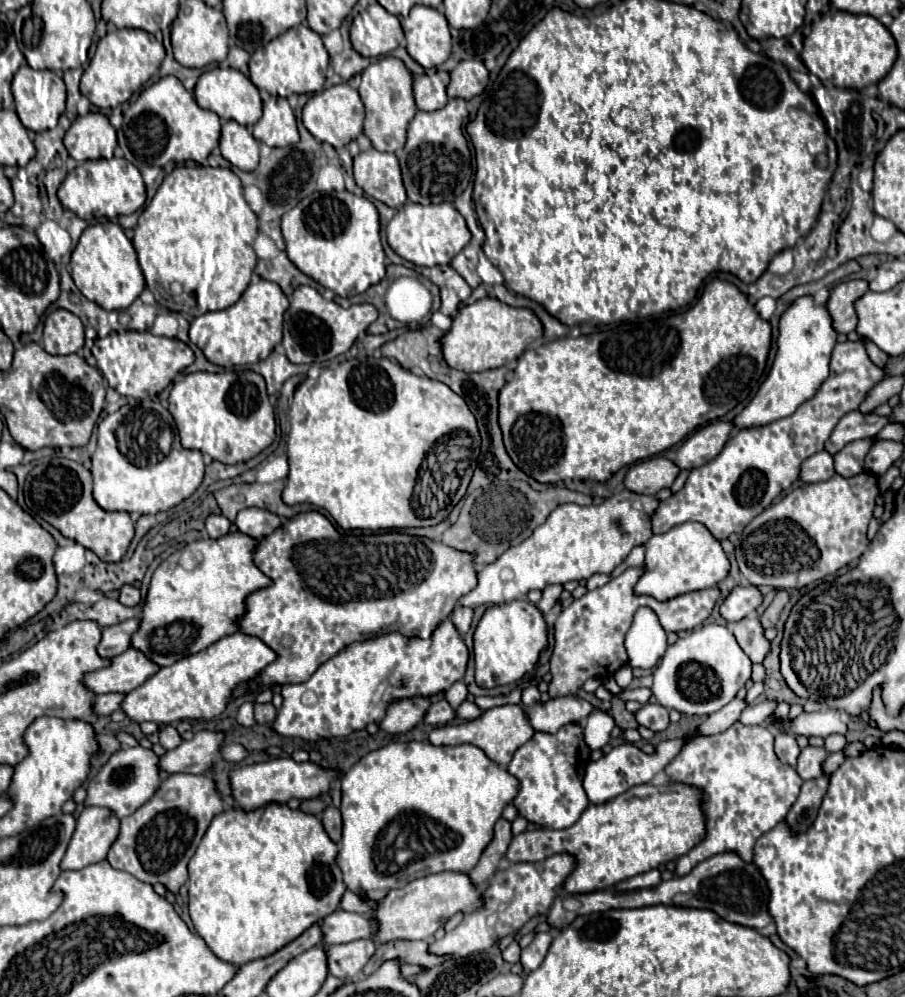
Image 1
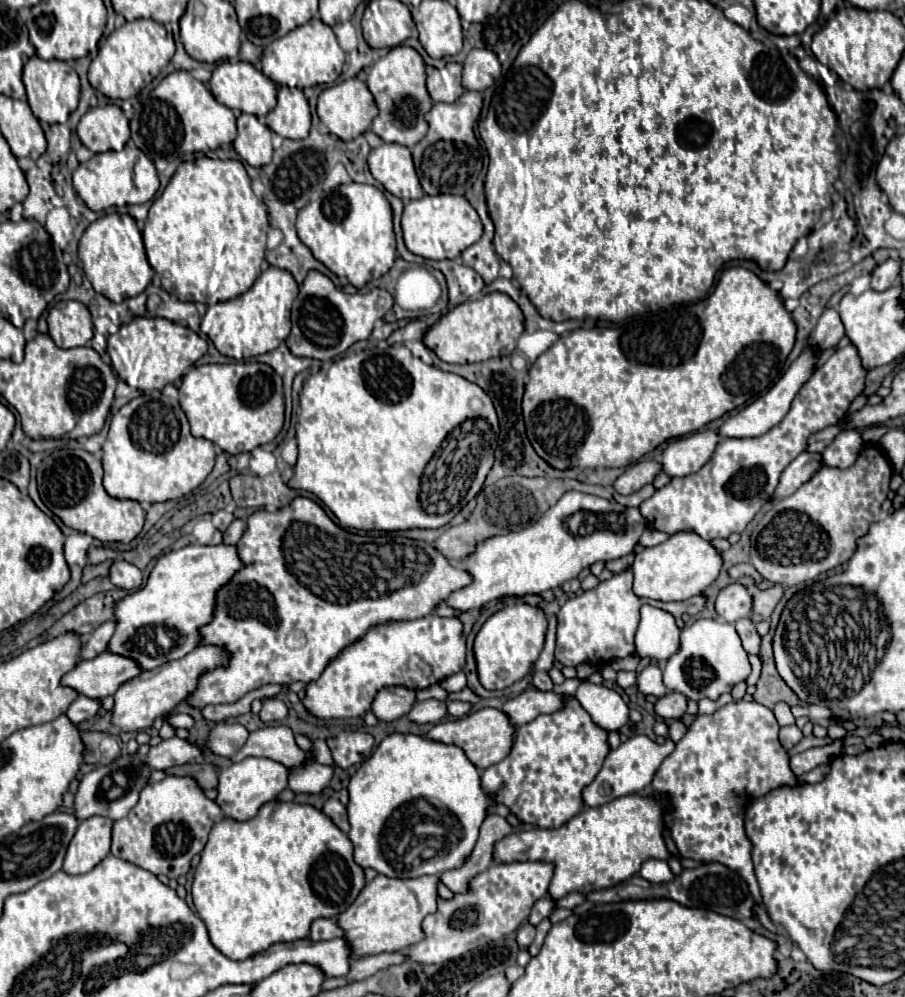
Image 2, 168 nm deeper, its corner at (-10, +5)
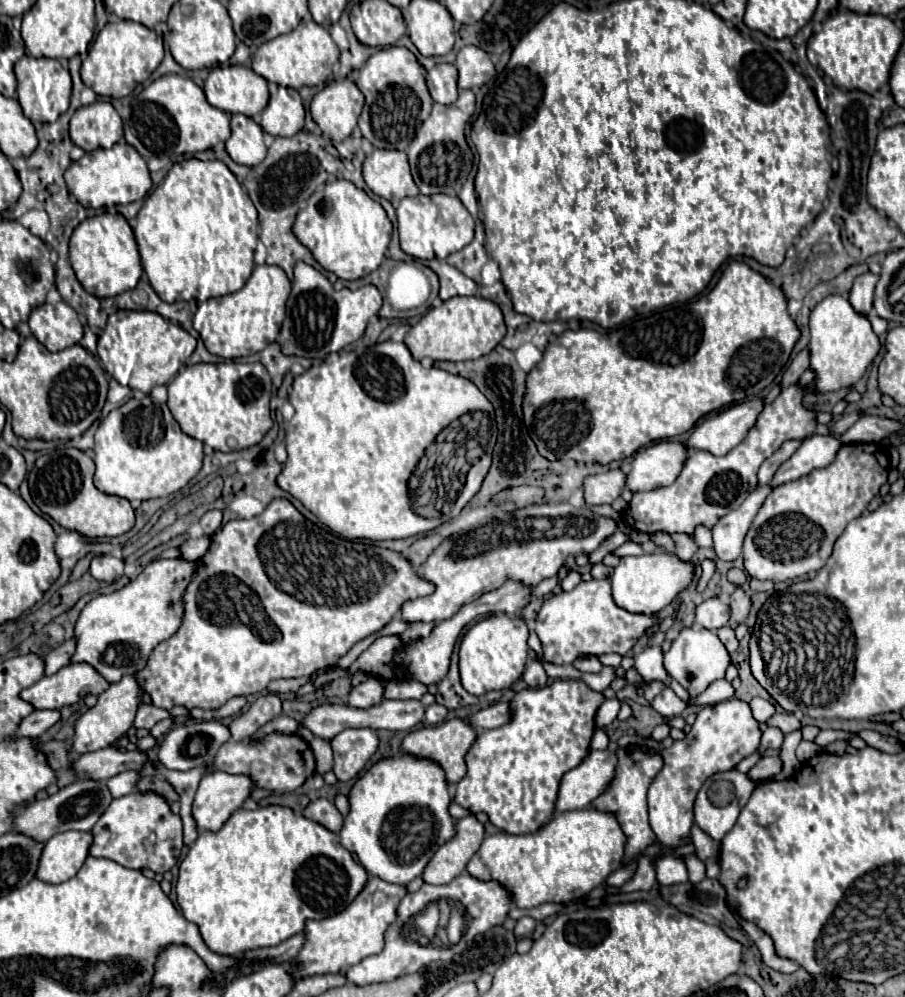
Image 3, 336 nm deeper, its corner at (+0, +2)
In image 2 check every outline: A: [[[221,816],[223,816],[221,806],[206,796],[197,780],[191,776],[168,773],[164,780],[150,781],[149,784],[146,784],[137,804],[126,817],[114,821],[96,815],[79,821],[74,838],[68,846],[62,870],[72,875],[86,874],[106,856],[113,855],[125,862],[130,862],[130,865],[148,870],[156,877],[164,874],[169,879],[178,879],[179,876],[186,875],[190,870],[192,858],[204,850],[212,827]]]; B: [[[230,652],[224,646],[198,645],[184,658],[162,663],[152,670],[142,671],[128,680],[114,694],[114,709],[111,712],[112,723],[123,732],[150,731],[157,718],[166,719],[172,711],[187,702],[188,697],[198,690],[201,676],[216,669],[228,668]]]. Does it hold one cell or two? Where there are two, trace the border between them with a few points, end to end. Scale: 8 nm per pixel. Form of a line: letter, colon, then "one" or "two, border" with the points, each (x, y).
A: two, border (115, 821), (111, 827), (111, 854)
B: one

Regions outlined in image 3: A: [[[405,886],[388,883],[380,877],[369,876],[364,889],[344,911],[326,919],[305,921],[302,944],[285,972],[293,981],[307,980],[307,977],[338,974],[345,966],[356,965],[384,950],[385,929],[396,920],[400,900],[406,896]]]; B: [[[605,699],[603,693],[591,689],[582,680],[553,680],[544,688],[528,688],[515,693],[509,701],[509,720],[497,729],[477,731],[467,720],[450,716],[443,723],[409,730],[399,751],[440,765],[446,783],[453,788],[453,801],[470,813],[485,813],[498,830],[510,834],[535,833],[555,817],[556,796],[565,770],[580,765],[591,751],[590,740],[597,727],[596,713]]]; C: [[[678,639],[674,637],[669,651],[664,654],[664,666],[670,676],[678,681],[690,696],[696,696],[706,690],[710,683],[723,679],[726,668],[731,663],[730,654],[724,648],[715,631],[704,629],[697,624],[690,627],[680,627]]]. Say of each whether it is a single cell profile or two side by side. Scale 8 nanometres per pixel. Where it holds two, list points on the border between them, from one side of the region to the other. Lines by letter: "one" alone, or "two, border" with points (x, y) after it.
A: one
B: two, border (478, 731), (475, 739), (464, 753), (464, 773), (452, 787)
C: one

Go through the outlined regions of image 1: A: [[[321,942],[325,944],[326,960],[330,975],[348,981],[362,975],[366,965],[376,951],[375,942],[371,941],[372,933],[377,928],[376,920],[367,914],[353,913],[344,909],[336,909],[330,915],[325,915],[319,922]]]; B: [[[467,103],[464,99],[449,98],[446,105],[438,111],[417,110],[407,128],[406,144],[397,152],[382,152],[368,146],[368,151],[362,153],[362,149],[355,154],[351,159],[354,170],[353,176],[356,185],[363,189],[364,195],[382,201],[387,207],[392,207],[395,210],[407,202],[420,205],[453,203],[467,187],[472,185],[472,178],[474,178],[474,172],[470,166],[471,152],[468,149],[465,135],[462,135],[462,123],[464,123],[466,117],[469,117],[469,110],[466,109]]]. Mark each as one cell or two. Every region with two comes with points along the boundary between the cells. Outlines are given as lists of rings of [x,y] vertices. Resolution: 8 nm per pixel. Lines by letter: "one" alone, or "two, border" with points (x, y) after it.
A: two, border (370, 938), (355, 938), (348, 942), (332, 943), (325, 946)
B: two, border (395, 152), (394, 154), (400, 167), (402, 184), (409, 201)

